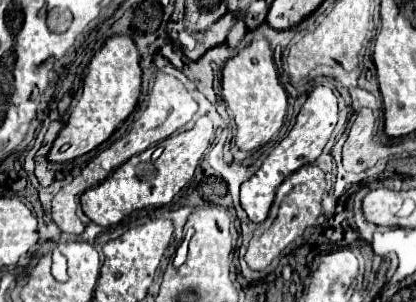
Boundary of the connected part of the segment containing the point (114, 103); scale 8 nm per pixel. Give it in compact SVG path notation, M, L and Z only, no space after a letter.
M113 35L91 59L83 79L81 99L71 107L69 119L65 121L61 133L53 143L53 149L47 155L49 161L67 163L105 143L113 135L113 131L133 113L139 93L141 93L139 51L129 35Z

